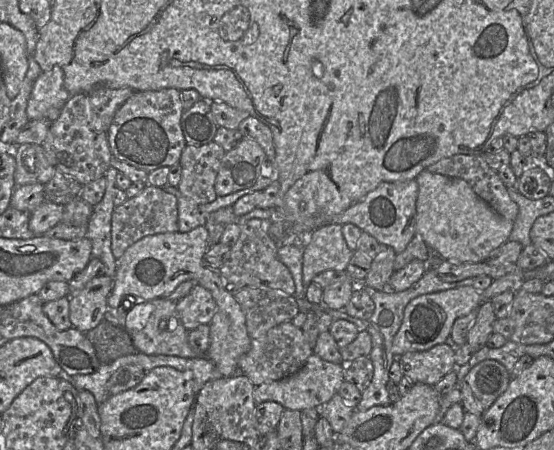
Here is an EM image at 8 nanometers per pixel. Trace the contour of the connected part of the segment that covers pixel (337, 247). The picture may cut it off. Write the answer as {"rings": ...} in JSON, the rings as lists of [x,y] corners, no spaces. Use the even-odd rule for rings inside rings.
{"rings":[[[327,224],[315,229],[309,235],[308,245],[303,251],[303,283],[308,286],[313,278],[327,270],[344,271],[353,256],[342,234],[342,225]]]}

